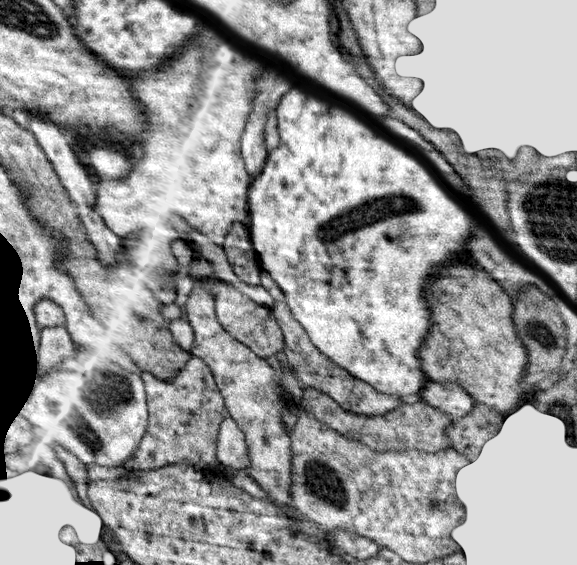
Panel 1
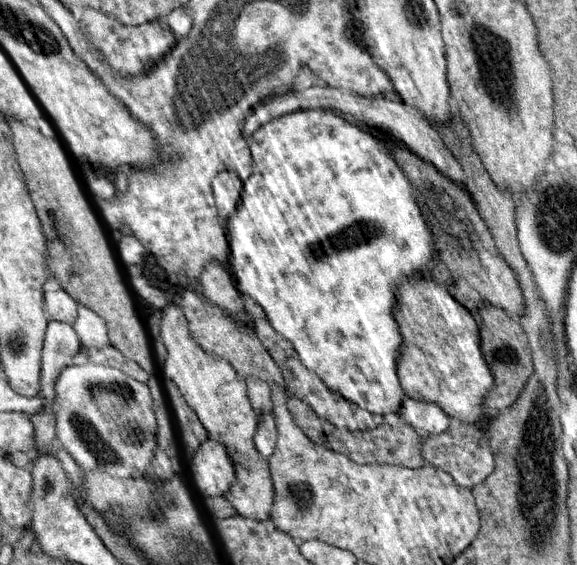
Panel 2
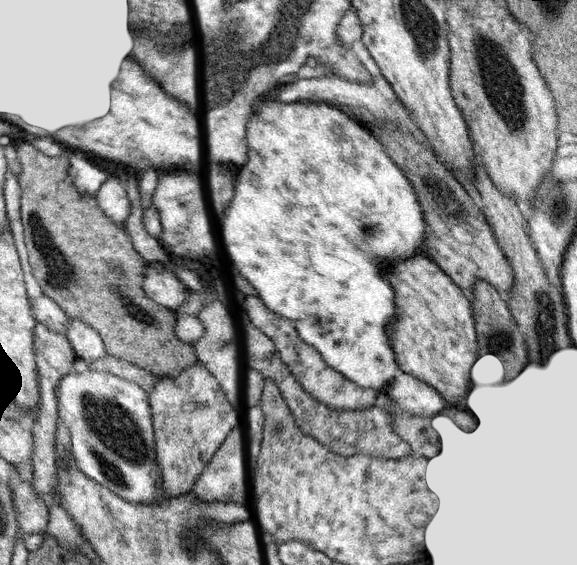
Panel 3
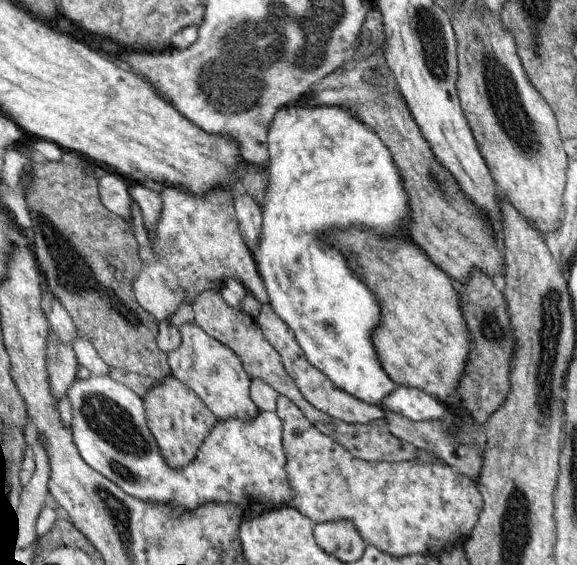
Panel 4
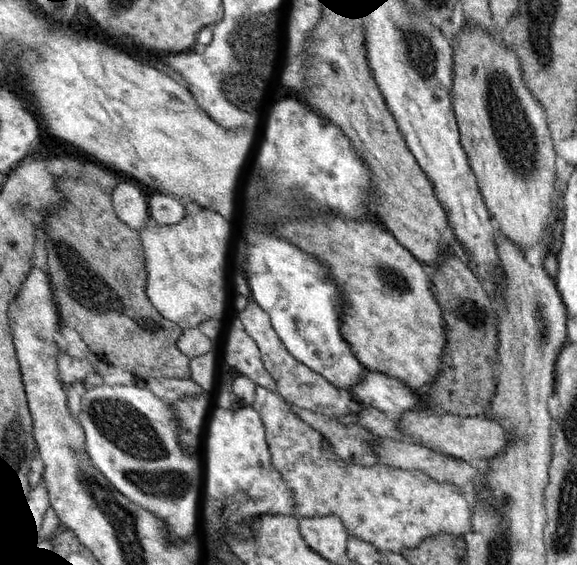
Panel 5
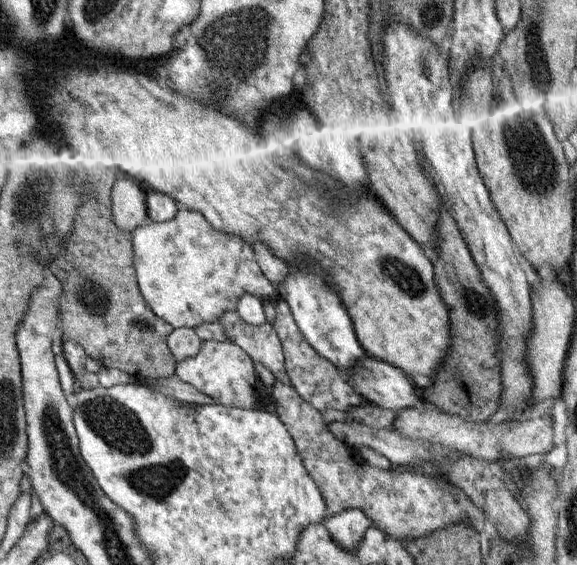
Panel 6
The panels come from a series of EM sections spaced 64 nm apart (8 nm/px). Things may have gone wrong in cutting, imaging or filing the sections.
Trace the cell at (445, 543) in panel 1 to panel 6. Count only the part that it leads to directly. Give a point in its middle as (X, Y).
(407, 506)

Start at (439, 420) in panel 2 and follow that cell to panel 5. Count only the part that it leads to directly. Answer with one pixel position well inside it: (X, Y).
(381, 391)

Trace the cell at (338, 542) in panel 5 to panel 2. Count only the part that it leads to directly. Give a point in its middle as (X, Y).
(328, 559)

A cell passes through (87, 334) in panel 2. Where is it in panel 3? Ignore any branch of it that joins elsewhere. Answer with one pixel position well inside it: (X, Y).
(85, 342)

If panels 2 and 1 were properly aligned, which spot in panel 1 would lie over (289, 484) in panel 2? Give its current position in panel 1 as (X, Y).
(310, 466)

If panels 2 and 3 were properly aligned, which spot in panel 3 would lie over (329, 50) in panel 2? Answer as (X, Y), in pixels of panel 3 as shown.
(329, 40)

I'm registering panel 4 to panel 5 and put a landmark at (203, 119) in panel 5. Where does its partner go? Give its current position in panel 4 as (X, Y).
(187, 119)

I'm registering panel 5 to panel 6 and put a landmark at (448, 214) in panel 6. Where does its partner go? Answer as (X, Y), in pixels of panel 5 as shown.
(432, 214)

